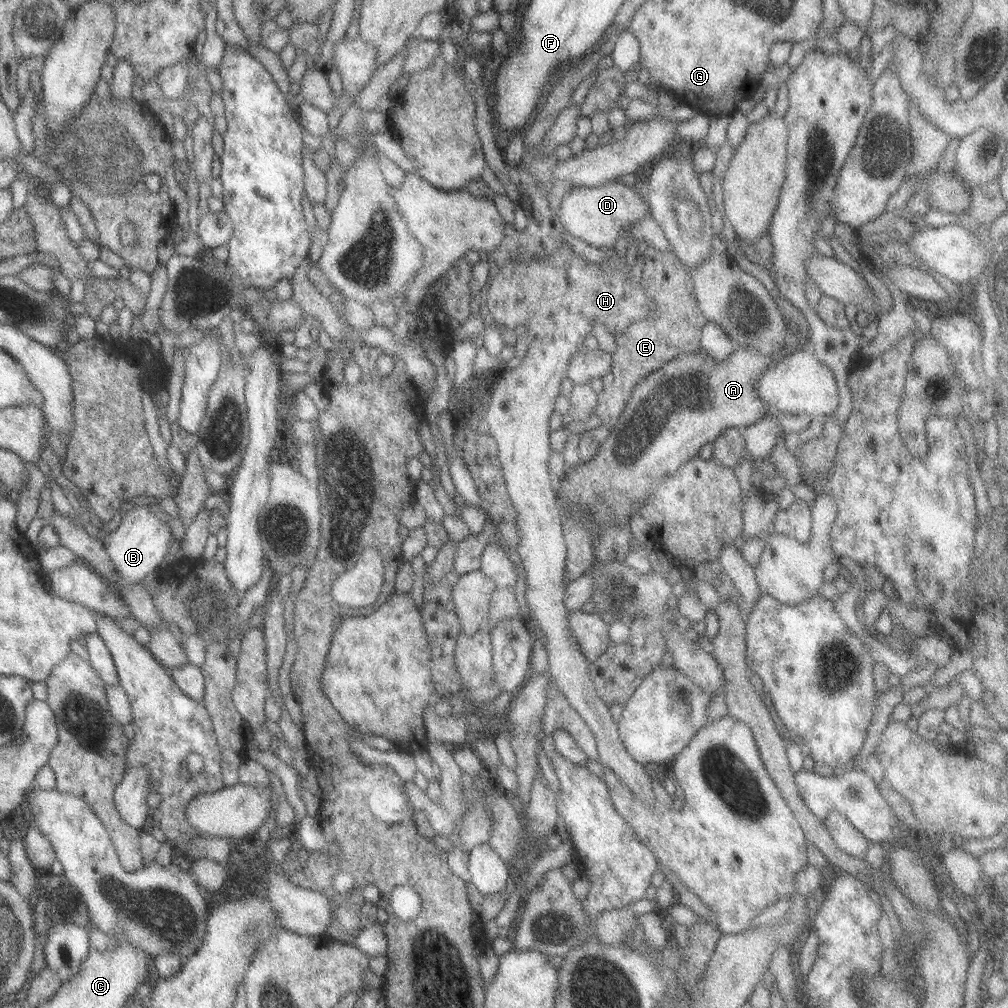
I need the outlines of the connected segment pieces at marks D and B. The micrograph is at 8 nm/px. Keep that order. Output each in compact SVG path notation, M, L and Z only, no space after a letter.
M607 181L594 187L572 188L570 192L566 192L561 199L559 211L557 213L559 222L565 233L575 236L579 240L583 240L585 244L593 246L593 248L606 249L614 244L614 240L621 235L621 229L627 224L635 224L641 217L648 214L647 206L643 197L639 197L634 191L634 187L626 187L621 181Z
M147 505L130 508L121 515L119 525L109 533L104 548L116 578L122 584L139 584L151 571L160 567L160 562L173 542L170 528L151 513Z

